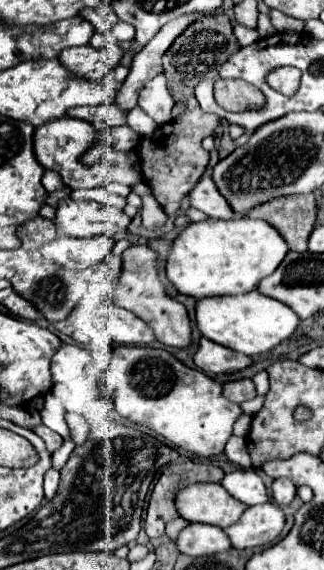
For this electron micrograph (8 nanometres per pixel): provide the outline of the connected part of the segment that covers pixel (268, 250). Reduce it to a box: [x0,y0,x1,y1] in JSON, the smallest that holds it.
[166,219,288,299]

